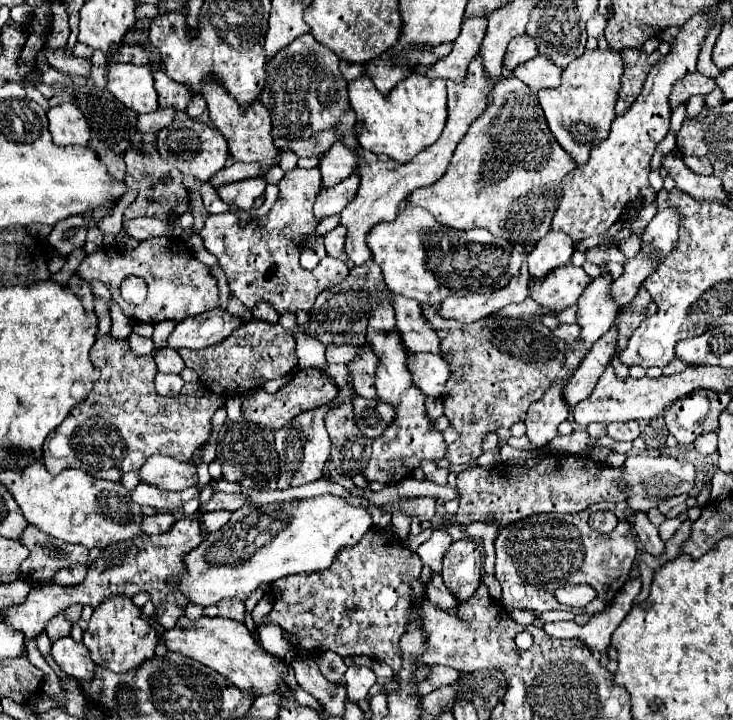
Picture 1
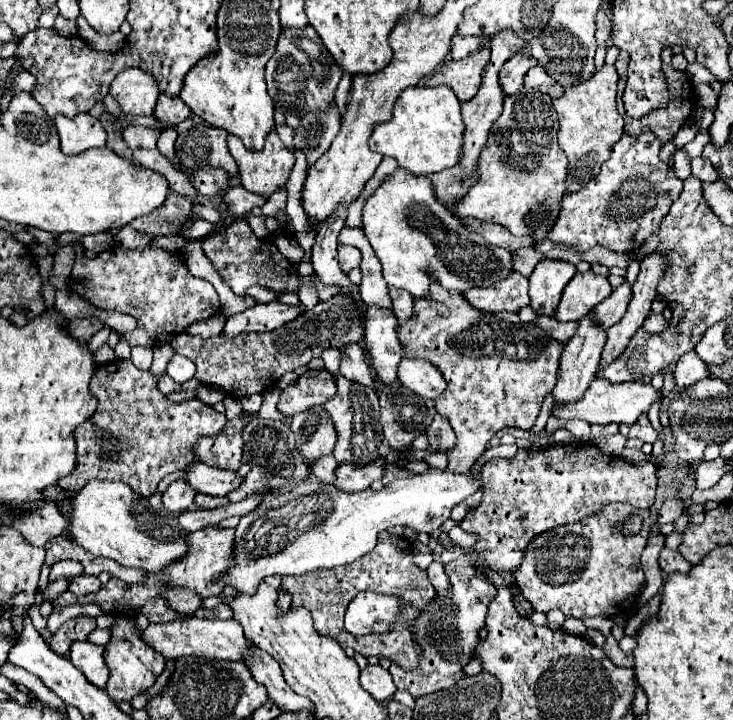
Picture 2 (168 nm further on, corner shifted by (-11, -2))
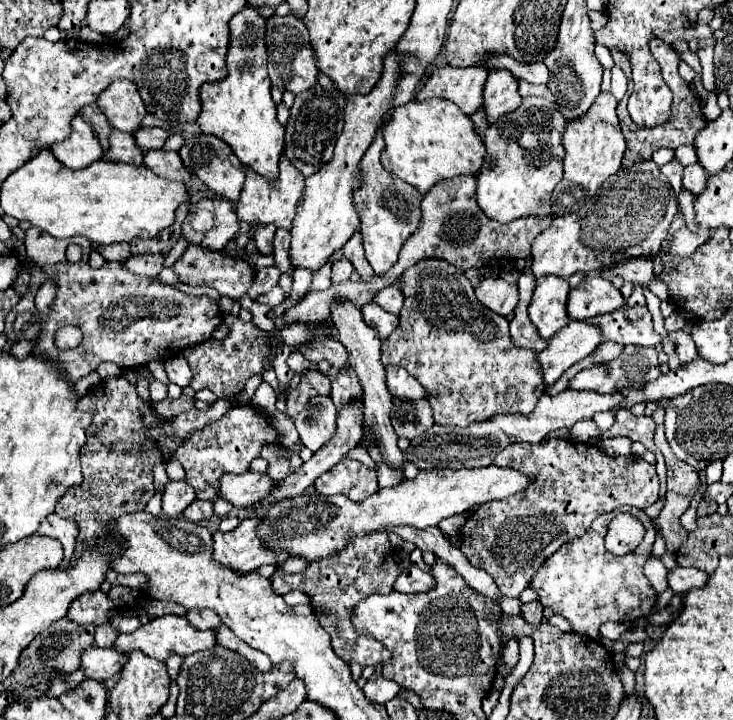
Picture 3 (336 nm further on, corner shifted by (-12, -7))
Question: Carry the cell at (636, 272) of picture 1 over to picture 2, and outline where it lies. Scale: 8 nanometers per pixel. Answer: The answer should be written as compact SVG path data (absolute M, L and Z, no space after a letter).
M623 281L623 285L613 289L613 293L595 307L595 319L601 327L609 329L627 313L627 303L631 301L631 287L633 285L629 281Z

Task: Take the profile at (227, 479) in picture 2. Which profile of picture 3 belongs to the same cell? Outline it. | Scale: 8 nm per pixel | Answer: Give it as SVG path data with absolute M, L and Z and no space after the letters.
M244 472L238 476L224 474L220 480L220 498L246 508L264 500L276 486L278 482L262 472Z

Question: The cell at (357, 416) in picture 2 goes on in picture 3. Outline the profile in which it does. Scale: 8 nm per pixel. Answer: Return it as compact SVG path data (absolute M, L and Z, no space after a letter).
M352 366L330 368L326 376L328 376L330 386L332 386L330 396L332 396L338 410L340 410L340 406L344 406L344 402L350 402L352 398L358 398L362 394L360 382L358 382L356 372L352 370Z

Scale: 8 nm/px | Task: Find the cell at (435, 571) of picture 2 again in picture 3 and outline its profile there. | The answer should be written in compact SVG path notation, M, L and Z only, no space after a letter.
M410 564L394 582L394 590L396 592L404 592L404 594L416 594L416 592L426 592L432 588L432 574L420 570L418 566Z

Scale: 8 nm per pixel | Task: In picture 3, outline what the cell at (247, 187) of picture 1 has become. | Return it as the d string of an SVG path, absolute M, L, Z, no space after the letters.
M212 200L214 206L214 226L208 232L194 232L188 218L182 224L182 236L186 238L188 244L194 246L202 246L206 250L222 250L230 238L234 238L234 234L240 228L240 222L236 218L234 212L234 204L228 200Z

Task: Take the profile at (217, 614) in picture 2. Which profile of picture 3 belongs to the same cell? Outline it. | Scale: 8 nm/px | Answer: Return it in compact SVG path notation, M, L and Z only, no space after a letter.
M190 610L186 618L196 630L214 630L214 626L220 624L220 618L216 618L212 610Z

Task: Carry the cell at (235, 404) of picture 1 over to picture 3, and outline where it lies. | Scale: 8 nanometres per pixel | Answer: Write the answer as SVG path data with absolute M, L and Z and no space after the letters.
M262 382L258 386L258 390L254 392L252 396L252 406L266 412L266 414L274 414L276 412L276 394L274 394L274 388L268 384L268 382Z

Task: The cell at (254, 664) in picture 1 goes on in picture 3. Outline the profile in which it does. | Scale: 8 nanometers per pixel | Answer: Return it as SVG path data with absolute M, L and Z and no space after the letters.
M168 614L168 616L158 616L152 618L148 624L140 626L136 632L132 634L120 634L114 642L114 648L120 652L132 652L132 650L140 650L150 658L156 660L168 660L172 654L180 654L180 656L190 656L194 652L200 650L210 650L216 646L216 638L214 638L214 630L196 630L184 616L176 616L176 614Z

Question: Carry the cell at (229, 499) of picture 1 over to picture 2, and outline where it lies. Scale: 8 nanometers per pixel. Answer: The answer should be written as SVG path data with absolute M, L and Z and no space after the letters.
M197 493L194 504L197 509L214 509L229 503L227 497L212 497L202 493Z

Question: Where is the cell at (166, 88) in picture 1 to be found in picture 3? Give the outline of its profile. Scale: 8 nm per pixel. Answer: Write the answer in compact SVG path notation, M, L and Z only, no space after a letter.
M142 128L142 130L136 130L134 140L136 140L136 146L144 152L160 150L168 140L168 132L162 128Z

